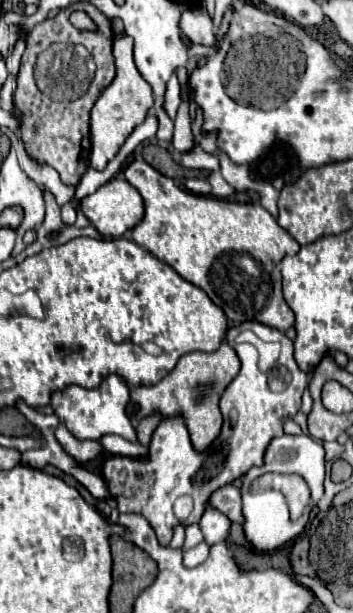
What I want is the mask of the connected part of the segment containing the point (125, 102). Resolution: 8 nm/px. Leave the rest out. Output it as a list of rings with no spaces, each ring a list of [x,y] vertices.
[[[122,35],[120,39],[114,39],[112,43],[112,53],[116,59],[116,77],[114,81],[102,91],[100,99],[96,101],[90,117],[90,167],[102,171],[108,161],[114,159],[114,155],[120,151],[128,135],[134,131],[136,125],[140,125],[150,107],[154,105],[152,97],[152,87],[142,79],[138,73],[134,59],[132,59],[132,39],[128,35]]]

